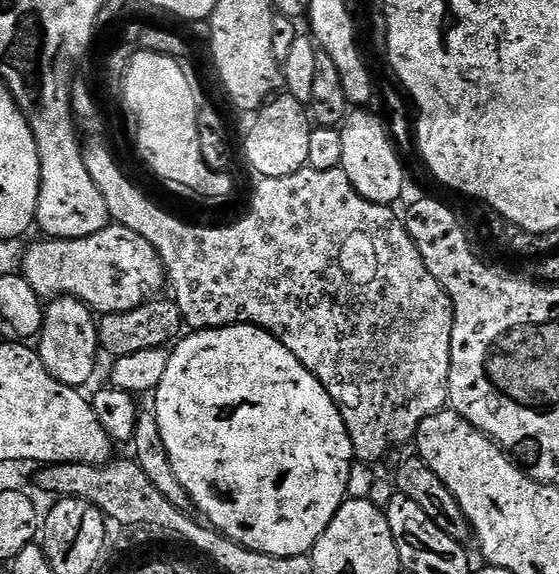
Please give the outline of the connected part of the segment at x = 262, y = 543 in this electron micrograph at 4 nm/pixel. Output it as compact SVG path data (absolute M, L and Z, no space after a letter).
M229 325L223 329L187 332L170 349L164 379L160 379L157 389L152 394L152 400L154 400L152 411L156 415L156 423L160 423L160 436L164 438L164 451L168 451L172 471L176 471L176 479L180 479L193 508L195 510L198 508L197 512L213 528L236 544L243 545L245 549L273 557L305 557L313 550L320 535L324 535L328 523L332 523L336 511L340 511L340 507L348 499L349 471L356 458L352 439L348 435L348 427L332 395L324 391L320 379L316 379L316 375L312 375L312 371L308 371L308 367L304 367L304 363L300 363L300 359L296 359L296 355L292 355L288 347L284 347L284 343L277 341L268 330L259 329L256 325Z

